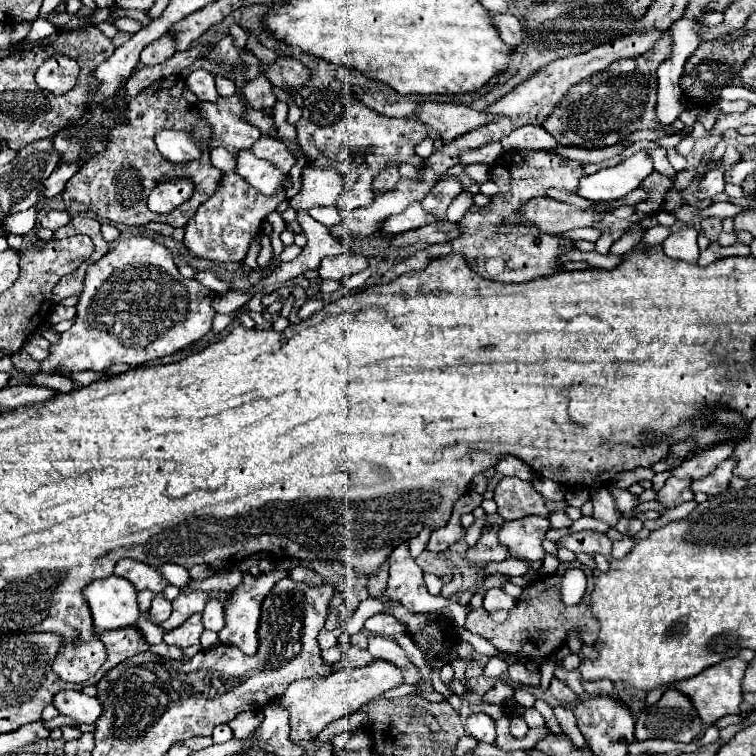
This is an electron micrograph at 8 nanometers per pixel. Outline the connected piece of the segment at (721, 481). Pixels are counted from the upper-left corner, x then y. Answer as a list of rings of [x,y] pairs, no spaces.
[[[727,458],[723,460],[713,474],[709,474],[703,480],[695,480],[693,482],[693,492],[705,492],[705,494],[719,494],[729,486],[729,480],[733,478],[733,466],[735,460]]]

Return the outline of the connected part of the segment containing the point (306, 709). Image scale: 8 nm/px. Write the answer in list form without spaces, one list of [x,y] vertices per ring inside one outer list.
[[[375,660],[369,666],[363,668],[343,668],[333,672],[329,678],[311,678],[293,682],[285,694],[279,698],[279,704],[289,712],[289,726],[291,726],[291,738],[293,742],[309,742],[313,740],[327,724],[345,718],[353,712],[357,712],[365,702],[373,700],[375,696],[381,696],[383,692],[401,686],[403,674],[393,666],[391,662]]]

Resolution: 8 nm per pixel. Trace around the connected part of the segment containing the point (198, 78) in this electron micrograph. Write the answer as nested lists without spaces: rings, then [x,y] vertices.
[[[193,70],[189,76],[187,76],[187,84],[189,84],[189,90],[203,102],[217,102],[219,94],[217,94],[217,88],[215,88],[215,78],[211,72],[207,70]]]

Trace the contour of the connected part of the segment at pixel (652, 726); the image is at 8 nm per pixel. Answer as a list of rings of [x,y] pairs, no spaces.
[[[665,690],[663,698],[647,706],[635,726],[635,740],[645,742],[651,738],[671,738],[677,742],[693,742],[701,736],[703,722],[697,718],[697,710],[689,698],[683,698],[677,690]]]

